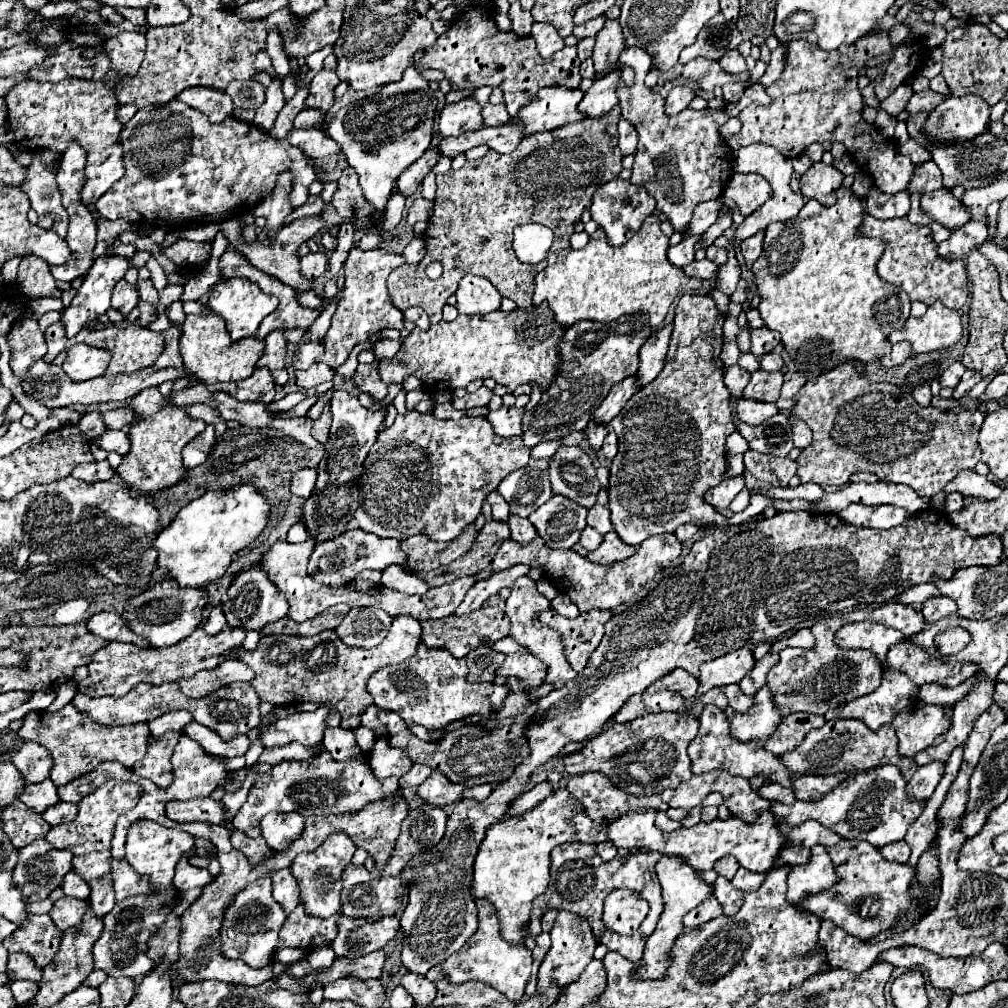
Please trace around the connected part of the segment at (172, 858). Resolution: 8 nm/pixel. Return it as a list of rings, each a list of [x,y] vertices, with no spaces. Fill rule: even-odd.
[[[138,820],[132,824],[126,836],[126,860],[128,864],[148,878],[152,892],[144,896],[130,896],[116,906],[102,918],[104,930],[98,942],[92,948],[94,954],[94,968],[104,970],[108,976],[146,976],[152,970],[152,960],[148,960],[148,940],[156,936],[160,924],[164,924],[168,912],[174,910],[176,904],[176,888],[172,884],[174,866],[184,852],[194,846],[194,838],[188,832],[180,832],[174,828],[166,828],[152,820]]]

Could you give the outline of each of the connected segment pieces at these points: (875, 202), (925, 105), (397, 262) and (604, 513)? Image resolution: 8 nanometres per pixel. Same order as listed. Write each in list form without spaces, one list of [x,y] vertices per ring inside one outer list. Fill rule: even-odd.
[[[870,192],[866,196],[866,204],[868,204],[868,214],[872,212],[874,218],[878,220],[888,220],[888,218],[900,218],[906,216],[910,210],[910,196],[908,192],[898,192],[896,196],[888,196],[884,192]]]
[[[926,90],[926,92],[916,92],[910,100],[908,100],[908,106],[906,110],[910,114],[918,114],[918,112],[930,112],[932,108],[936,108],[940,102],[944,102],[946,96],[944,94],[938,94],[934,90]]]
[[[358,248],[350,250],[350,256],[344,266],[346,282],[344,282],[342,298],[338,300],[338,308],[332,316],[330,330],[326,332],[326,336],[322,340],[326,352],[318,358],[318,362],[328,364],[330,368],[338,368],[340,364],[346,362],[352,348],[356,344],[364,342],[372,332],[376,332],[380,328],[396,328],[396,330],[404,328],[402,310],[398,310],[392,304],[392,300],[388,296],[388,288],[386,288],[386,280],[390,276],[390,272],[396,270],[398,266],[402,266],[404,262],[406,262],[404,256],[398,256],[398,254],[392,254],[386,250],[358,250]]]
[[[596,504],[592,510],[588,510],[588,518],[586,518],[588,526],[596,528],[600,534],[606,534],[612,530],[612,522],[610,522],[610,512],[606,506]]]

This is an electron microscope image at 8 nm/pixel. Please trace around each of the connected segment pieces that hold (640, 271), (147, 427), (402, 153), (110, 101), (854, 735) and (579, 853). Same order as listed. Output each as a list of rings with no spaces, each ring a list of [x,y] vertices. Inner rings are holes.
[[[656,214],[648,216],[640,232],[622,246],[608,244],[608,236],[598,228],[584,248],[568,248],[548,256],[548,266],[534,278],[534,304],[548,302],[562,326],[578,320],[612,322],[624,314],[644,312],[650,316],[652,332],[656,332],[674,298],[696,292],[702,286],[702,278],[690,278],[682,268],[670,264],[666,250],[668,236],[660,232]]]
[[[164,404],[156,416],[148,416],[148,420],[136,420],[130,424],[128,438],[130,438],[130,452],[122,458],[122,464],[116,468],[116,472],[122,476],[122,480],[132,488],[134,496],[146,496],[148,492],[156,492],[162,488],[168,488],[184,478],[186,468],[182,466],[182,448],[198,436],[206,424],[202,420],[190,418],[182,408],[174,404]]]
[[[414,58],[414,64],[404,70],[404,76],[402,76],[400,82],[386,84],[378,94],[374,94],[370,98],[356,100],[356,102],[352,102],[348,106],[342,106],[332,116],[330,124],[326,126],[326,134],[340,144],[340,150],[344,152],[348,164],[358,174],[358,182],[360,182],[360,188],[364,192],[364,198],[372,206],[370,220],[374,224],[380,224],[380,220],[384,220],[384,204],[388,204],[388,200],[390,200],[390,196],[394,192],[394,186],[396,186],[398,176],[410,164],[414,164],[426,152],[426,148],[430,146],[434,112],[436,112],[436,96],[428,88],[428,82],[416,70],[416,58]]]
[[[64,78],[62,82],[34,82],[26,80],[16,84],[4,96],[8,106],[8,128],[14,132],[18,144],[28,150],[34,148],[54,148],[64,152],[66,146],[76,140],[88,152],[88,162],[84,168],[86,184],[82,188],[82,202],[96,202],[114,182],[124,174],[122,150],[118,144],[118,132],[122,124],[116,120],[118,100],[114,88],[106,88],[104,82],[90,82],[82,78]],[[112,148],[114,150],[106,150]]]
[[[830,720],[822,728],[812,730],[804,742],[782,754],[784,764],[794,772],[808,772],[808,774],[836,774],[844,770],[870,770],[876,766],[892,764],[900,768],[902,776],[908,780],[908,776],[914,776],[918,764],[914,758],[900,756],[898,752],[898,738],[892,724],[886,724],[884,728],[872,732],[862,720]]]
[[[576,842],[576,844],[556,846],[552,850],[552,880],[550,880],[544,896],[534,900],[529,935],[536,939],[542,933],[541,918],[543,914],[560,908],[560,910],[568,910],[568,912],[574,912],[574,914],[586,918],[594,930],[598,944],[604,944],[606,948],[622,954],[624,958],[638,962],[642,958],[646,938],[654,932],[654,928],[660,920],[662,908],[664,908],[662,894],[660,894],[660,882],[656,880],[656,872],[654,872],[654,864],[658,862],[658,858],[660,858],[658,852],[636,852],[636,854],[628,854],[628,856],[616,856],[612,862],[600,862],[592,844]],[[614,888],[630,888],[630,890],[638,892],[642,898],[646,898],[650,904],[650,912],[648,912],[646,920],[640,924],[638,932],[634,932],[632,936],[620,936],[620,934],[608,932],[602,924],[602,918],[600,918],[602,902],[604,902],[606,894],[612,892]]]

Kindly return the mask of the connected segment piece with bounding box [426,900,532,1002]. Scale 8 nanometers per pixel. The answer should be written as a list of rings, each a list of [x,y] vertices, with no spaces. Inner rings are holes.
[[[476,900],[476,908],[478,908],[478,930],[464,944],[464,948],[460,948],[460,952],[454,952],[452,956],[448,956],[444,964],[430,968],[426,978],[432,982],[452,980],[452,984],[480,980],[484,984],[490,984],[504,996],[508,996],[508,1000],[520,1002],[524,996],[526,982],[530,978],[532,954],[526,946],[514,946],[514,944],[508,944],[504,938],[498,938],[498,916],[496,916],[494,906],[488,900]]]

